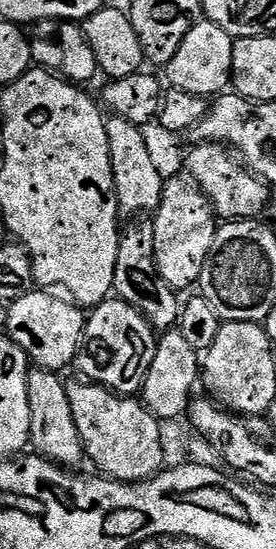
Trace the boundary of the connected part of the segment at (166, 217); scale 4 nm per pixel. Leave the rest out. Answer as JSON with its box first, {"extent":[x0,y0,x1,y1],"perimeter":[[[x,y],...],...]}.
{"extent":[153,176,217,291],"perimeter":[[[168,176],[163,186],[163,198],[153,214],[153,220],[155,258],[161,279],[165,279],[165,283],[169,283],[169,287],[176,291],[194,286],[203,274],[205,259],[209,259],[217,228],[215,210],[210,201],[190,177]]]}

